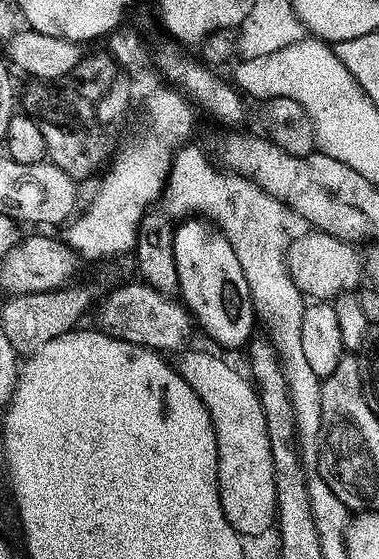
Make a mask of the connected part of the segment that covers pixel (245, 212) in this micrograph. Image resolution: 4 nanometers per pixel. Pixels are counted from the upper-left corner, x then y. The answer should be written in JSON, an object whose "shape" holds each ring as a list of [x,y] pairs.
{"shape":[[[182,146],[174,154],[165,191],[160,197],[161,207],[170,218],[190,218],[195,214],[201,214],[221,230],[224,238],[228,238],[232,251],[236,253],[236,258],[240,262],[240,270],[244,270],[244,278],[248,278],[254,315],[261,323],[263,320],[264,323],[270,324],[268,339],[282,360],[299,445],[317,445],[320,434],[322,380],[314,373],[312,366],[308,366],[308,361],[304,359],[304,350],[300,347],[304,297],[296,282],[292,282],[286,265],[288,209],[279,200],[272,198],[272,194],[260,190],[260,186],[256,186],[252,180],[223,170],[200,149],[188,147]]]}

